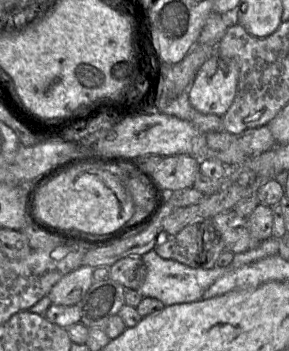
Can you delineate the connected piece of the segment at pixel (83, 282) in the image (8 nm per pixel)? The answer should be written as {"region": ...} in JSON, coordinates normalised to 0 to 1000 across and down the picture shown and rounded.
{"region":[[[280,755],[218,786],[163,838],[180,866],[263,869],[294,843],[322,806],[325,764]]]}

